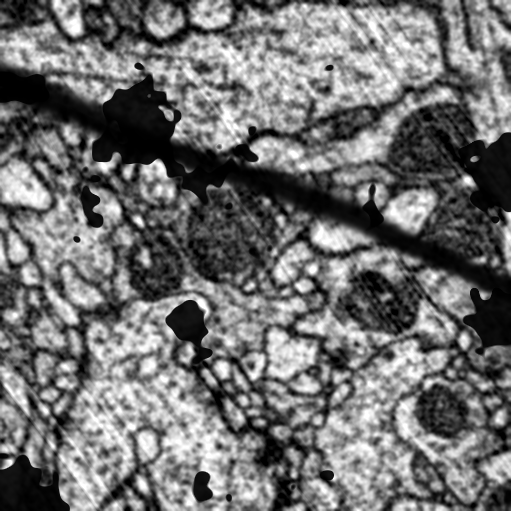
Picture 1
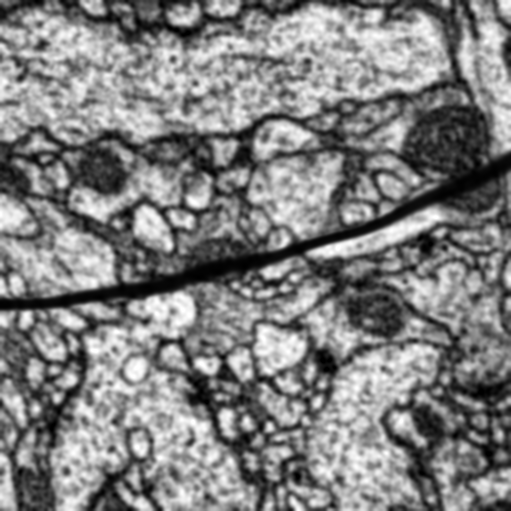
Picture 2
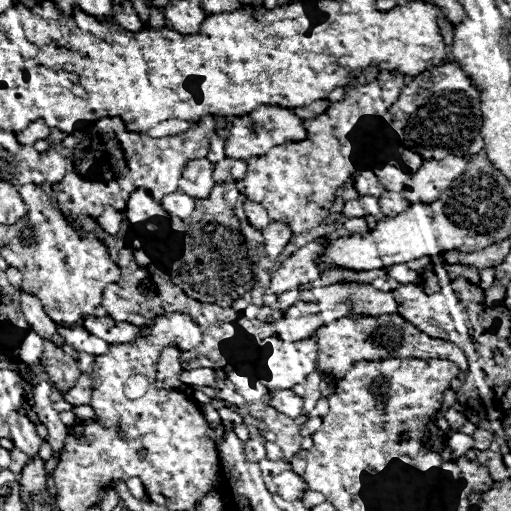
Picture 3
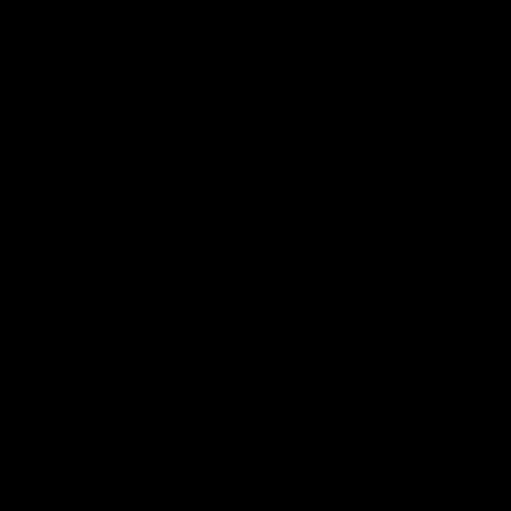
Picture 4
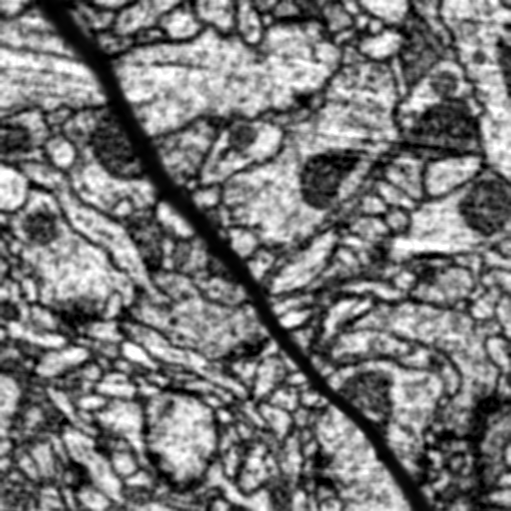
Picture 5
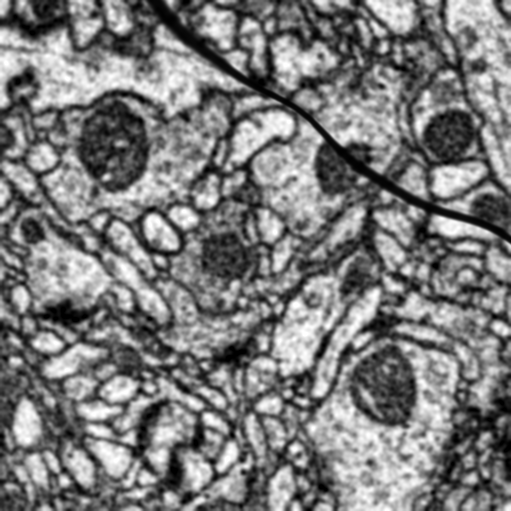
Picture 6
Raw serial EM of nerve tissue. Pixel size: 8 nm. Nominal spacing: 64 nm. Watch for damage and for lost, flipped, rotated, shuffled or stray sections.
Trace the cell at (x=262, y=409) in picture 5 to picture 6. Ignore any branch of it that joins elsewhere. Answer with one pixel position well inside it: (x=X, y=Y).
(x=276, y=434)

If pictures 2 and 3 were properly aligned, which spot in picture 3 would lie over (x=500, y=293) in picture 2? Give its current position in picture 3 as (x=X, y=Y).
(x=505, y=310)

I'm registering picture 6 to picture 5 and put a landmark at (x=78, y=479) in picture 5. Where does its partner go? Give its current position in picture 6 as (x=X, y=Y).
(x=69, y=484)

